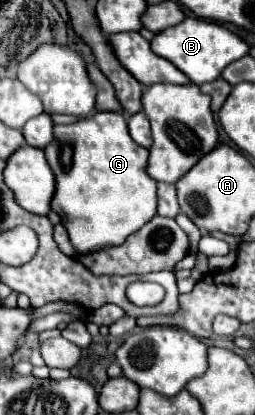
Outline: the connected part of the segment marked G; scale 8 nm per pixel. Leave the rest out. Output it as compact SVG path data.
M96 113L72 125L56 125L54 141L44 151L56 175L52 211L62 217L78 251L122 245L156 215L156 181L146 173L148 149L132 141L122 113Z

